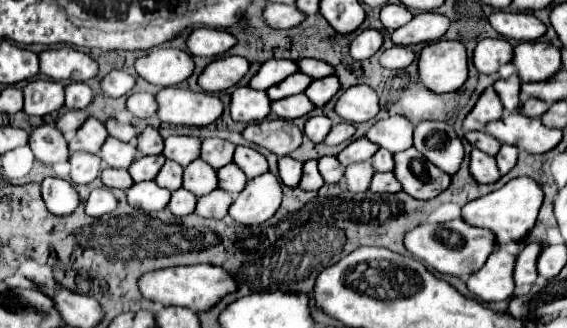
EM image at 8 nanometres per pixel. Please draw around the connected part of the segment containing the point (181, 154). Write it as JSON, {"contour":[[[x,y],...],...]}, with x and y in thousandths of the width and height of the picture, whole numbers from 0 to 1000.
{"contour":[[[295,418],[287,473],[291,485],[305,485],[319,497],[319,509],[330,509],[340,485],[351,479],[351,418]]]}

